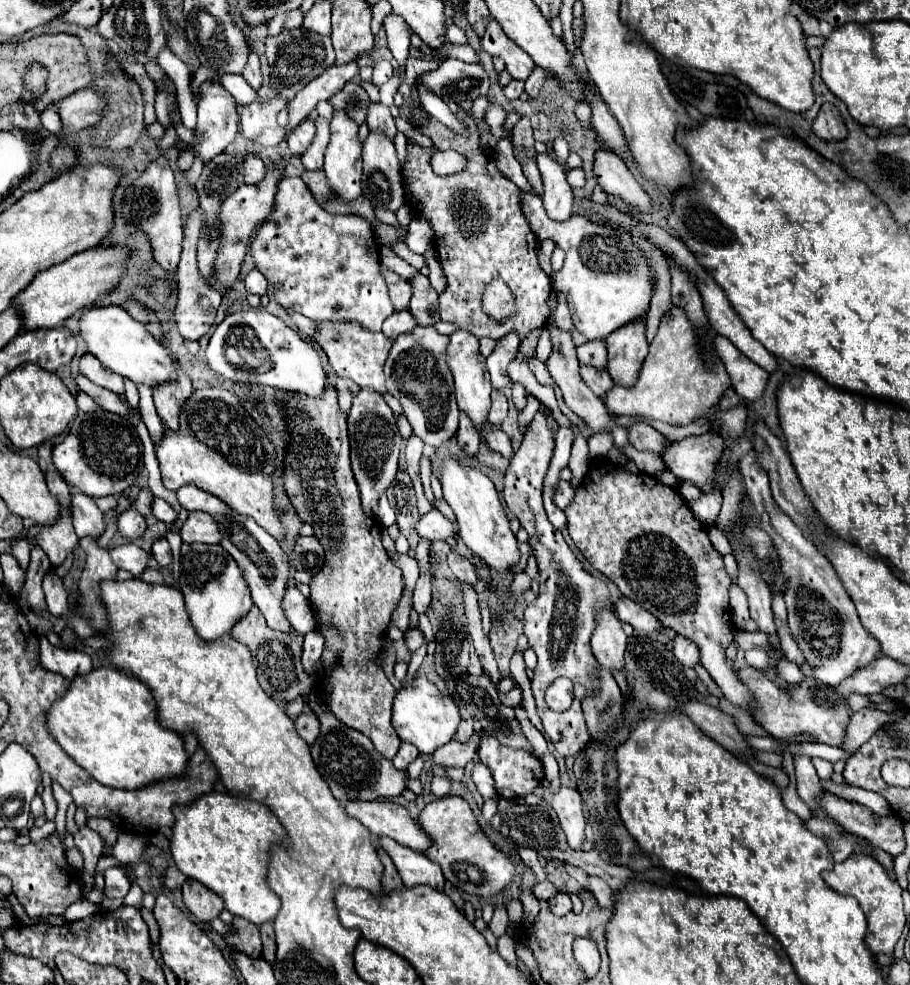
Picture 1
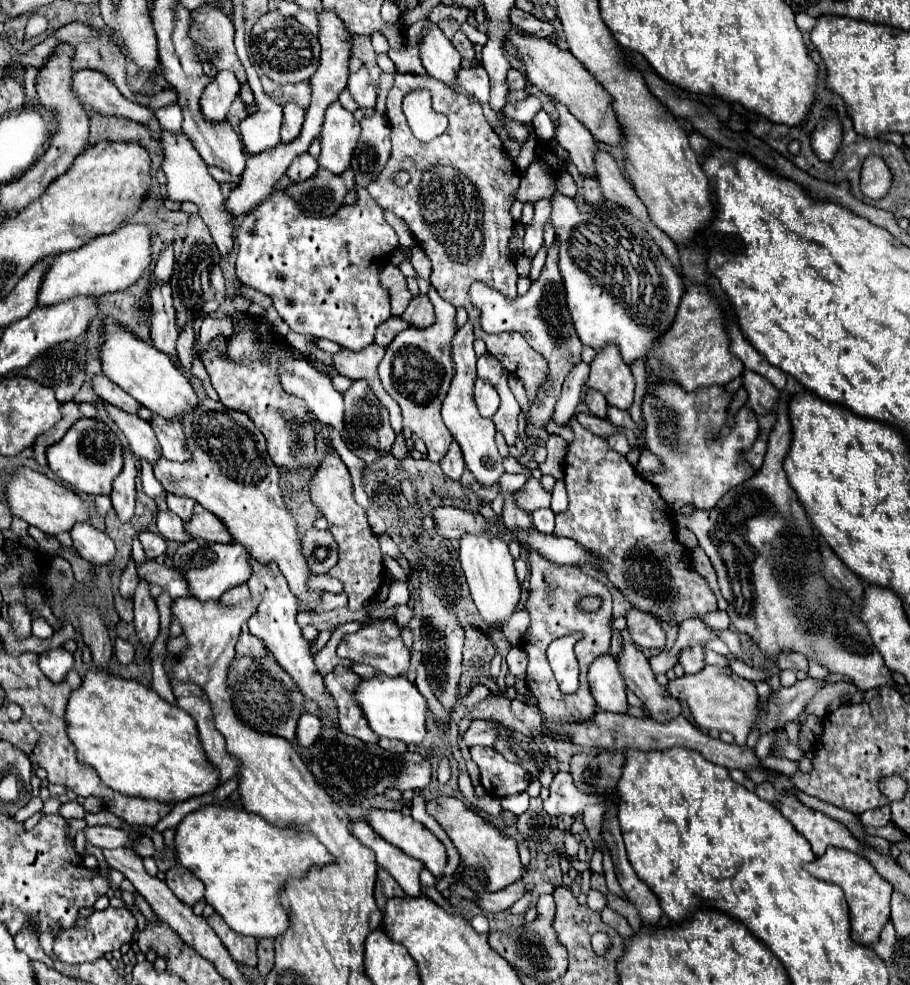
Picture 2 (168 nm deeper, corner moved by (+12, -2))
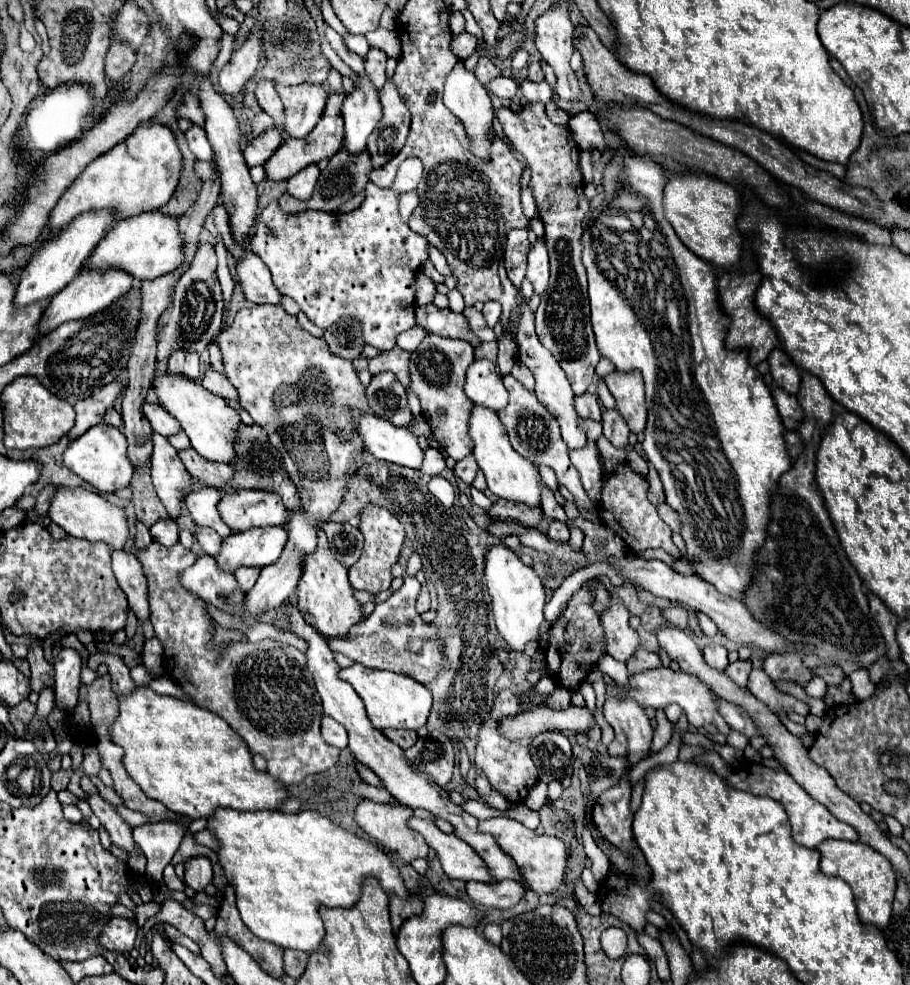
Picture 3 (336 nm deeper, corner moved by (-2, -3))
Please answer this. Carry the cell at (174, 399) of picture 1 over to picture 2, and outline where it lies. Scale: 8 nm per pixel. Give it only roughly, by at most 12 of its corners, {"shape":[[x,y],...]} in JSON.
{"shape":[[152,414],[162,456],[186,460],[180,422]]}

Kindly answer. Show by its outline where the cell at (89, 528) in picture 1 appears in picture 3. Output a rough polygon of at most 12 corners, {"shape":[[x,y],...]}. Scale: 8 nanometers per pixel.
{"shape":[[112,551],[112,569],[128,607],[150,617],[148,581],[128,551]]}

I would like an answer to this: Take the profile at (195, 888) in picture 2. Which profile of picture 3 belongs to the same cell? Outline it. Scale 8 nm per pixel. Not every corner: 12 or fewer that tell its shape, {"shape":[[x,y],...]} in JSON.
{"shape":[[192,857],[184,863],[184,881],[202,891],[212,881],[208,857]]}

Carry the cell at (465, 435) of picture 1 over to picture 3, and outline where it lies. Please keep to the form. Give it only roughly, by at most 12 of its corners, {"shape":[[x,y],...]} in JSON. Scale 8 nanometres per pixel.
{"shape":[[474,455],[464,457],[454,467],[456,477],[472,485],[478,463]]}

